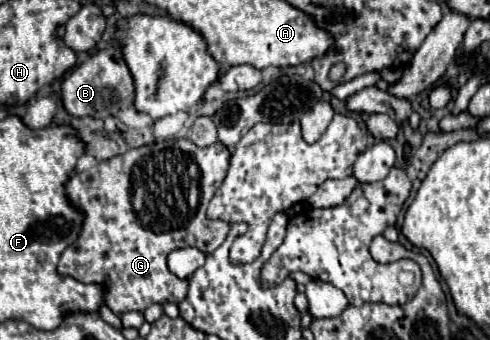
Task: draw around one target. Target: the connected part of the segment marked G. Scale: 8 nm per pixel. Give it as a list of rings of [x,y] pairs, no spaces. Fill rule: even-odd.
[[[162,139],[150,145],[130,149],[96,167],[72,175],[66,185],[70,201],[84,211],[86,219],[78,241],[70,245],[58,263],[58,273],[74,277],[82,283],[104,283],[106,285],[106,305],[114,315],[124,315],[128,311],[144,311],[152,303],[182,303],[188,291],[188,279],[180,279],[170,273],[166,257],[174,249],[196,247],[202,253],[212,253],[220,247],[228,235],[230,225],[226,221],[210,221],[206,217],[206,207],[214,197],[216,189],[226,177],[230,165],[230,149],[222,143],[210,147],[198,147],[190,139]]]

